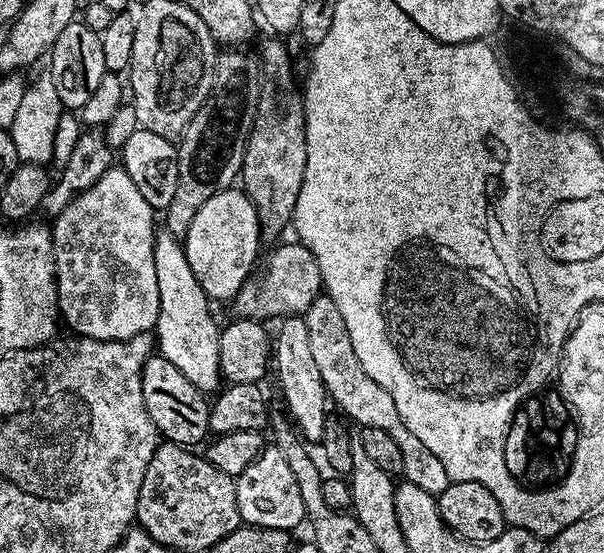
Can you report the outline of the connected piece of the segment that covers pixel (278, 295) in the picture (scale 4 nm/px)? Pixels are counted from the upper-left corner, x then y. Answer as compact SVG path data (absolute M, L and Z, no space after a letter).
M292 239L289 245L280 243L271 250L272 253L268 257L268 262L264 265L264 270L253 272L245 281L244 286L234 298L234 305L240 308L238 311L240 317L250 317L253 319L265 319L264 317L276 317L275 319L283 319L289 315L302 315L310 307L310 303L314 303L314 299L321 296L322 282L320 279L320 271L318 269L318 259L314 259L314 255L305 245L301 245L299 240Z

